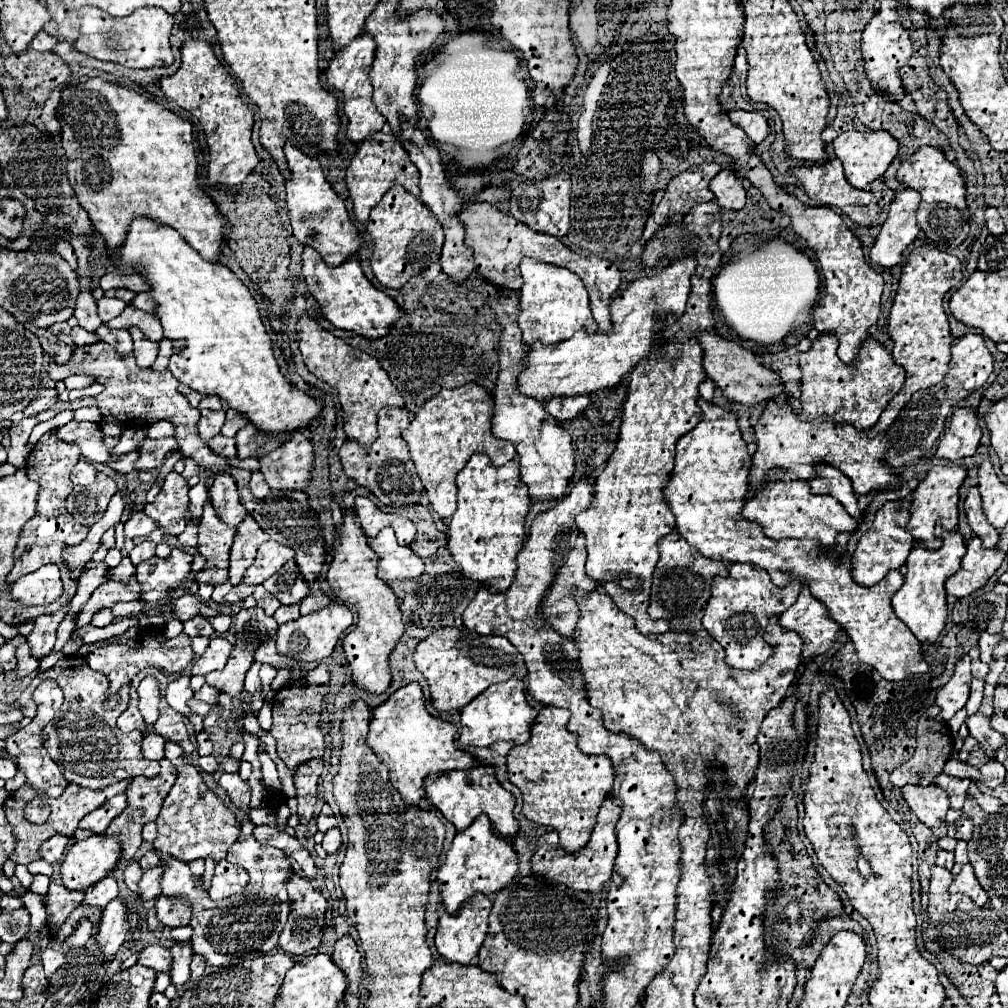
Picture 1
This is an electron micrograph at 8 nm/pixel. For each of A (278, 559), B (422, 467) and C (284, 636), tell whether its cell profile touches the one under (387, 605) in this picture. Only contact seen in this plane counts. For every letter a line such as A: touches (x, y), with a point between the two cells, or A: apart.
A: apart
B: apart
C: touches (350, 608)

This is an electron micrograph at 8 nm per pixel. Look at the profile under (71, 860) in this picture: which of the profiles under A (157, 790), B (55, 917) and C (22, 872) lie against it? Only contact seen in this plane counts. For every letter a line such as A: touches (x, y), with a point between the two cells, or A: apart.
A: touches (119, 844)
B: touches (68, 888)
C: apart

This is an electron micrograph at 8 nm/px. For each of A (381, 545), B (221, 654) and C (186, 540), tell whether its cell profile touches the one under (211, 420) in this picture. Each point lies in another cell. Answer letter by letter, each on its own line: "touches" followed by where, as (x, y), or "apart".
A: apart
B: apart
C: apart

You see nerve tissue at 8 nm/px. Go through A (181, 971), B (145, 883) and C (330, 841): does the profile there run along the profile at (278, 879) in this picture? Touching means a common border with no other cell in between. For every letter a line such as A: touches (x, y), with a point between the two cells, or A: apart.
A: touches (191, 948)
B: touches (159, 879)
C: apart

